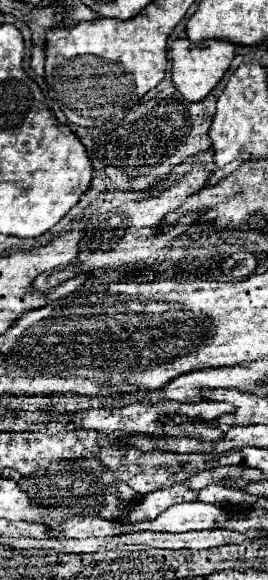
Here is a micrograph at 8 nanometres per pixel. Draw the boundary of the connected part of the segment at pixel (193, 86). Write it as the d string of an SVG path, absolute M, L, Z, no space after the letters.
M177 39L171 45L171 61L173 61L171 73L173 73L173 83L177 91L187 101L201 101L221 81L221 77L229 69L233 55L235 55L235 45L229 41L207 39L203 43L191 43L189 39Z

